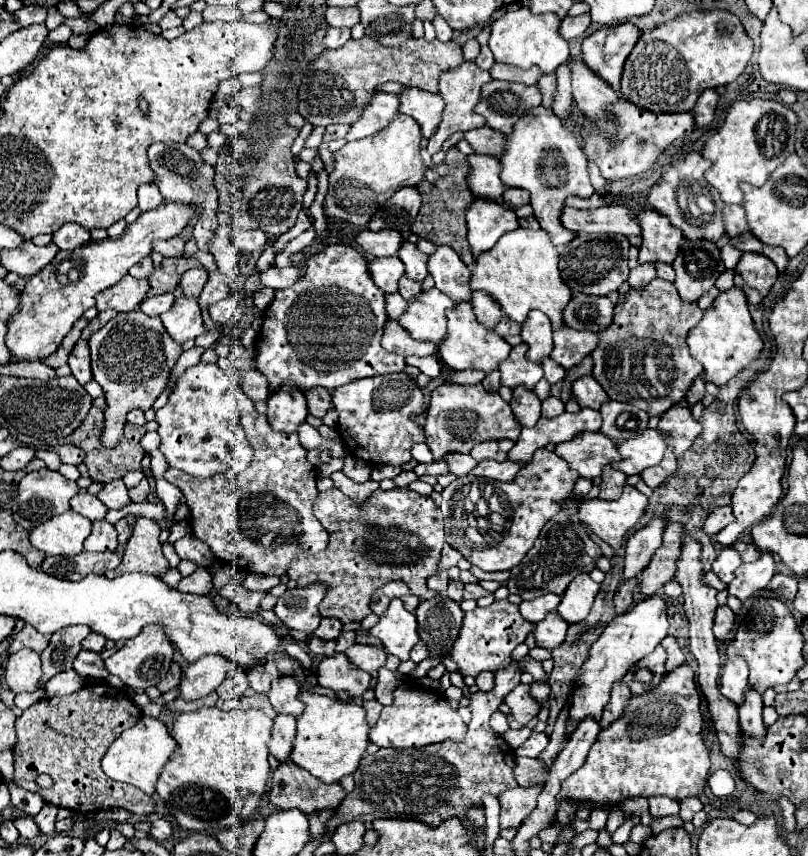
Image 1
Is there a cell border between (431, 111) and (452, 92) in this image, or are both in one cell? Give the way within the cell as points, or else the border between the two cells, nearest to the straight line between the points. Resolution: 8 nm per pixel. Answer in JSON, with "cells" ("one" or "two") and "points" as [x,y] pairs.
{"cells":"two","points":[[429,140],[435,135],[435,132],[439,129],[442,120],[442,113],[445,109],[445,100],[443,100],[443,97],[439,93]]}

